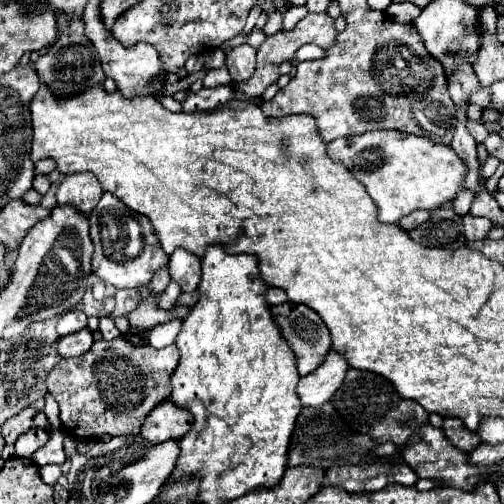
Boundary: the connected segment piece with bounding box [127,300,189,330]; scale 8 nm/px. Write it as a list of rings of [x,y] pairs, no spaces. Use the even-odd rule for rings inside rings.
[[[143,300],[139,302],[139,306],[127,314],[127,320],[131,324],[133,330],[149,330],[157,324],[169,322],[171,318],[179,318],[184,320],[189,312],[189,307],[180,306],[180,313],[163,312],[153,300]]]

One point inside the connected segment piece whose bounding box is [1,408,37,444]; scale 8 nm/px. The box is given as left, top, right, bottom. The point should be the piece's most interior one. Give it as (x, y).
(23, 421)

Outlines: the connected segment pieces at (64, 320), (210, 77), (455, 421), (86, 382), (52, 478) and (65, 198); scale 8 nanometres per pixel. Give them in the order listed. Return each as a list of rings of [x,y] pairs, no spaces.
[[[73,308],[69,312],[65,312],[59,322],[57,322],[57,334],[59,336],[65,336],[65,334],[73,334],[73,332],[79,332],[87,326],[87,316],[85,312]]]
[[[219,68],[219,70],[209,70],[203,78],[203,86],[205,88],[215,88],[215,86],[223,86],[229,84],[229,74],[227,68]]]
[[[443,418],[443,426],[441,426],[445,438],[459,450],[463,452],[471,452],[481,440],[475,432],[467,430],[467,426],[463,424],[463,420],[459,418]]]
[[[127,336],[93,342],[91,350],[73,360],[61,360],[47,374],[47,388],[59,404],[61,426],[67,436],[95,440],[101,434],[137,436],[151,408],[171,396],[171,372],[179,362],[175,344],[161,350],[135,346]]]
[[[57,464],[41,466],[41,478],[45,484],[55,484],[59,476],[61,476],[61,466],[57,466]]]
[[[67,174],[63,176],[57,190],[59,204],[73,204],[83,214],[89,214],[97,206],[101,196],[103,188],[99,186],[99,180],[91,174]]]

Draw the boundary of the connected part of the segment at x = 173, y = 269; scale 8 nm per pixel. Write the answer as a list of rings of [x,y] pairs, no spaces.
[[[177,248],[169,256],[169,274],[181,286],[183,292],[193,292],[201,280],[199,258],[183,248]]]

